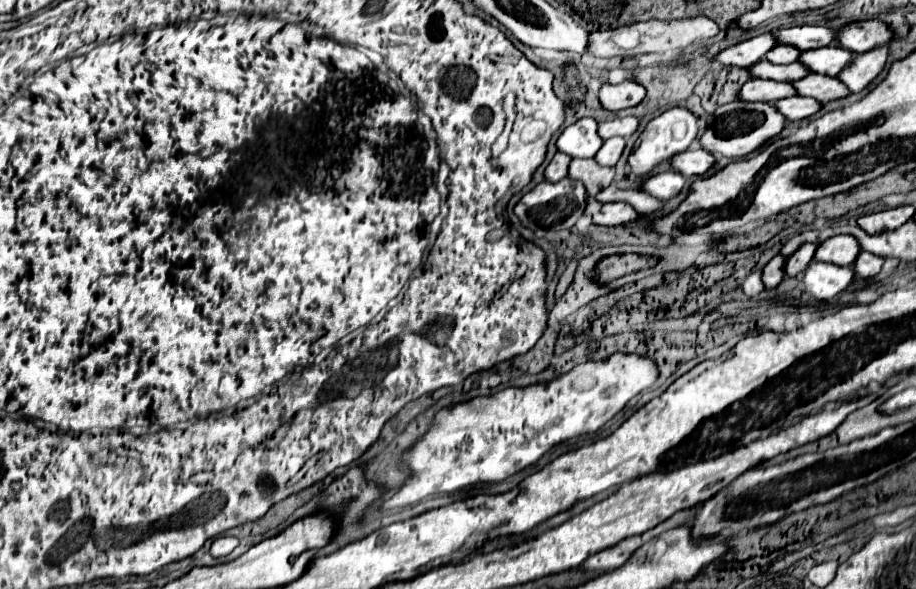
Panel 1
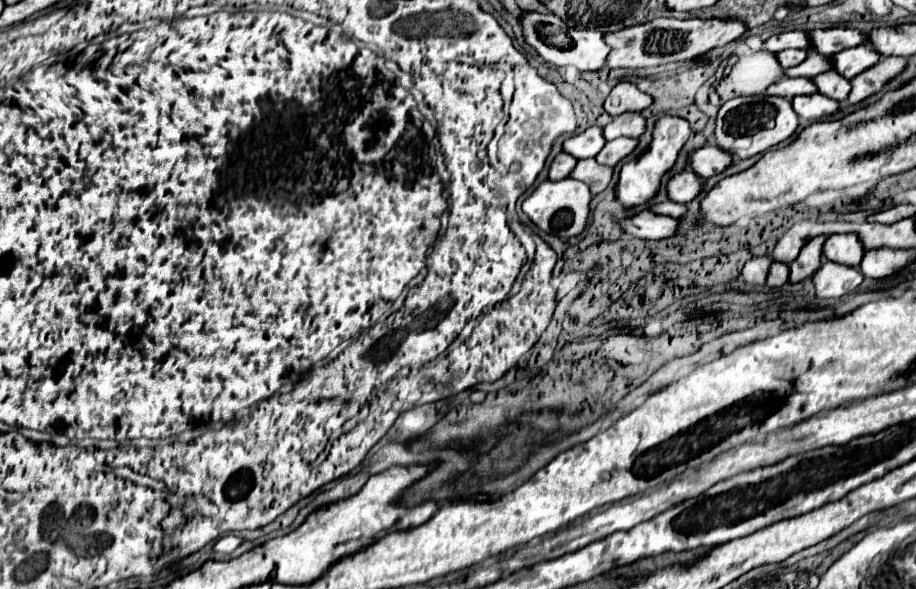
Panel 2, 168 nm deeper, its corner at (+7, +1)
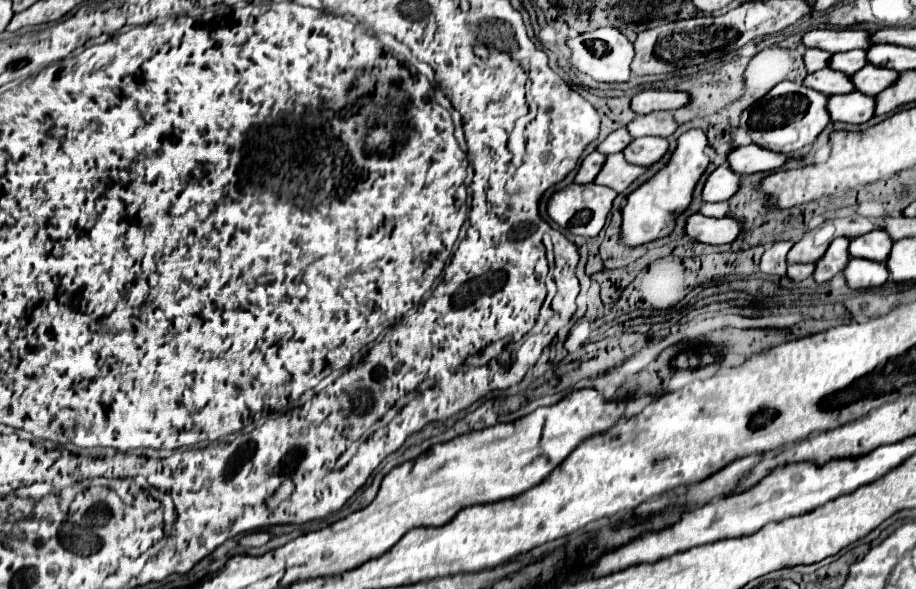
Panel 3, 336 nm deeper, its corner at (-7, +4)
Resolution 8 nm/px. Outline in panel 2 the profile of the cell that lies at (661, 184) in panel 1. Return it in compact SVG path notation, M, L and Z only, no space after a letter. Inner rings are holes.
M692 170L690 172L680 172L676 176L670 178L666 190L668 190L668 198L674 200L674 202L680 202L680 204L688 204L692 202L704 188L704 182L698 174L694 174Z

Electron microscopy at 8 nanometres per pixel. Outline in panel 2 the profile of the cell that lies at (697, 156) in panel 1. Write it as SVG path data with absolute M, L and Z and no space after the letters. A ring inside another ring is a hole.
M704 146L700 150L696 150L690 156L690 166L692 170L702 176L704 180L710 176L716 176L720 172L724 172L728 166L732 164L732 154L722 150L720 146Z

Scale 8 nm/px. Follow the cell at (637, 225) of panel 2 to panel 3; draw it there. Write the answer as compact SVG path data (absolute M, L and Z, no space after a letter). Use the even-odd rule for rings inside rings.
M694 213L686 219L684 233L690 239L710 243L710 245L720 245L720 243L734 241L738 237L740 229L742 229L742 225L732 217L714 219L714 217L704 217L700 213Z

